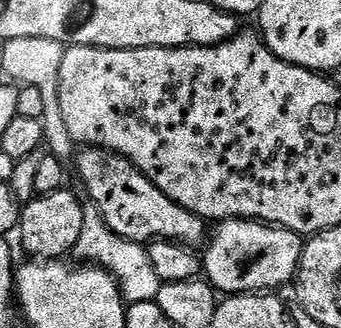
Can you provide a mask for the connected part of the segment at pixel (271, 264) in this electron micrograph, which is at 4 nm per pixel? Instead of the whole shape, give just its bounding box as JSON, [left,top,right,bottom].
[201,219,304,295]

